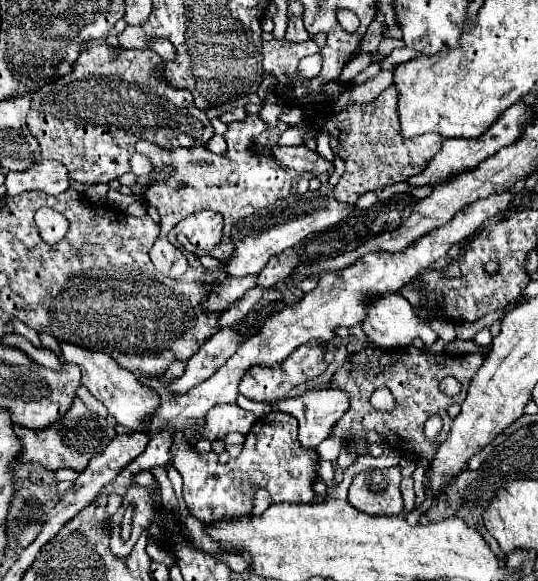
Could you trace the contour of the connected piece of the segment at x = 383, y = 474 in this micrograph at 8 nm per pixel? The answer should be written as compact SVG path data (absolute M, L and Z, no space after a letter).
M397 466L393 468L371 468L367 472L361 472L353 478L349 486L347 500L361 512L371 516L399 516L403 512L403 498L401 498L401 472Z

